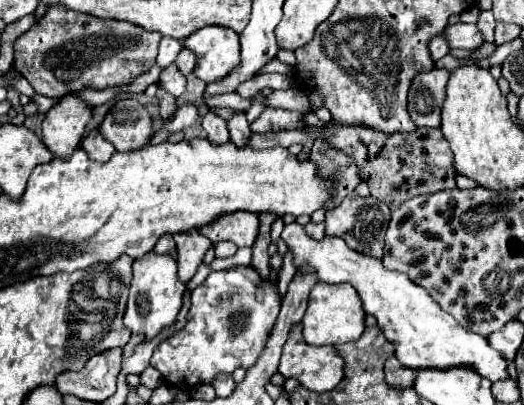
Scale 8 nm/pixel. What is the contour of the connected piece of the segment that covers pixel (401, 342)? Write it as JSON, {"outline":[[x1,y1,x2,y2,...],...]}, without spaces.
{"outline":[[298,223,284,225,282,241,290,247,298,273,314,269,318,281,350,283,356,289,362,309,376,317,384,337,396,345,396,357,404,367,446,369,452,365,470,365,490,381,508,377,504,357,494,351,484,337,460,327,450,313,442,311,440,305,432,301,426,289,412,283,404,273,390,271,380,259,350,249,340,237,324,237,322,241,316,241,308,237]]}

